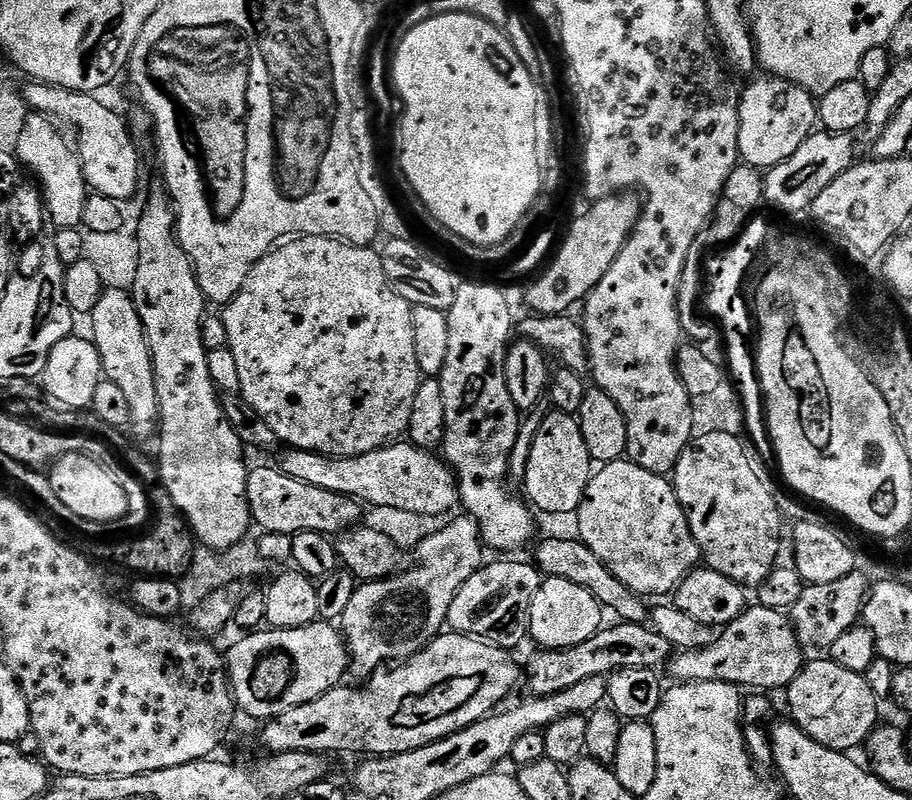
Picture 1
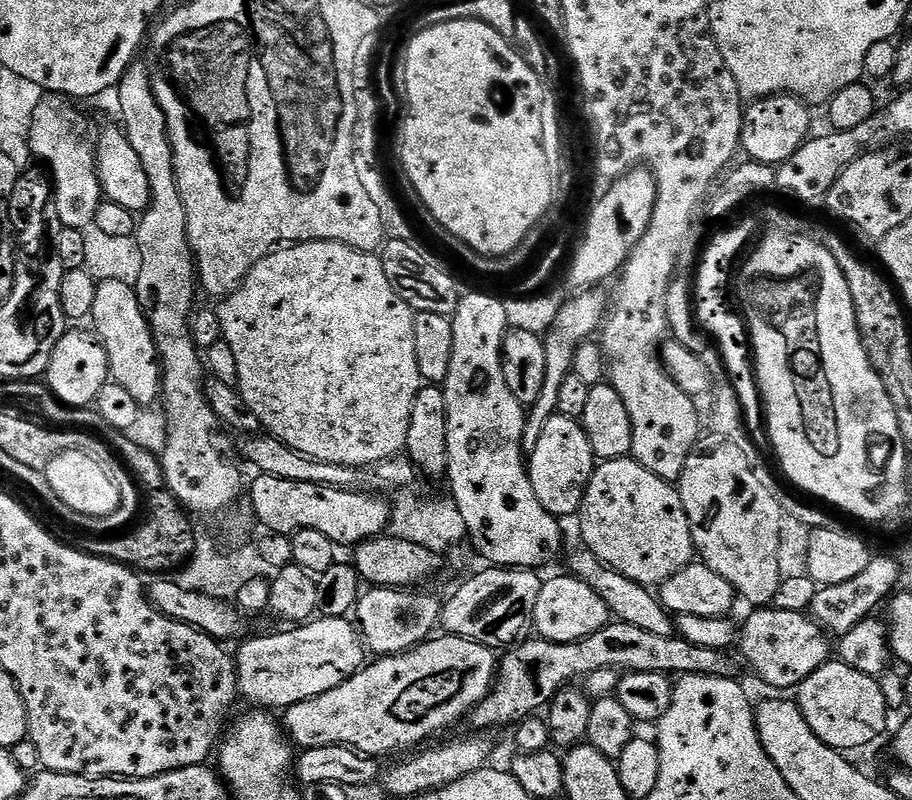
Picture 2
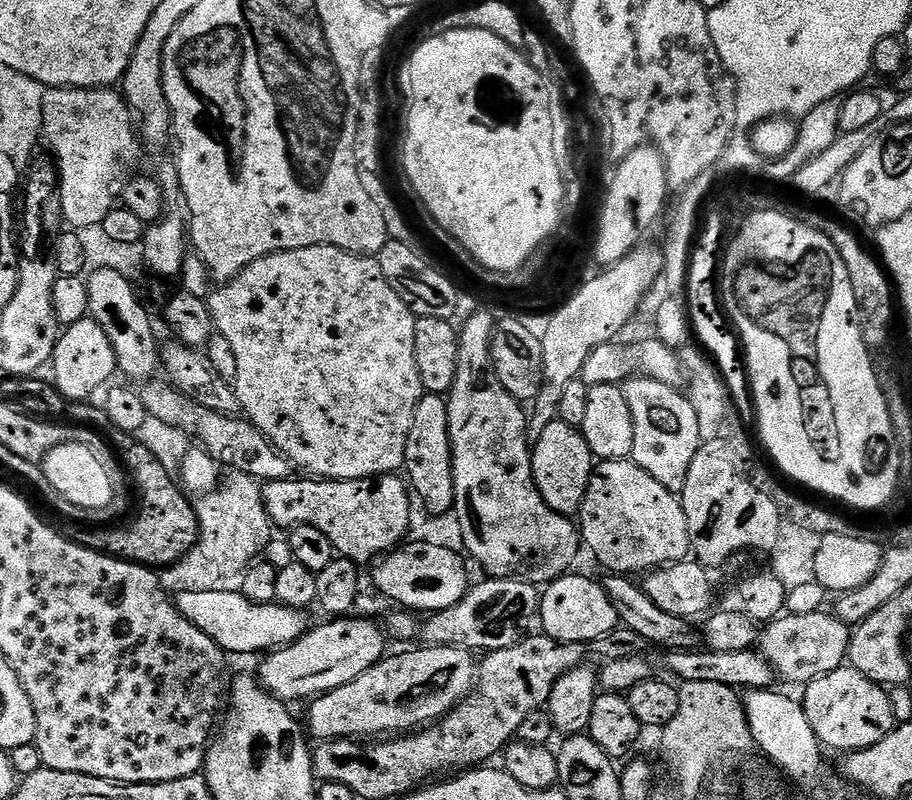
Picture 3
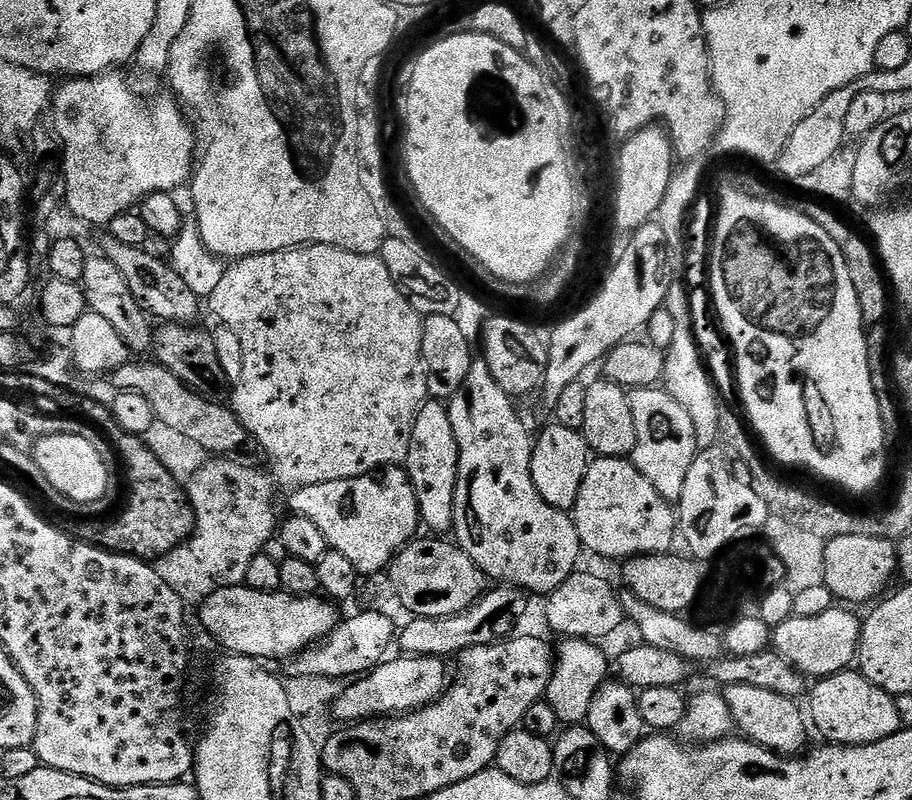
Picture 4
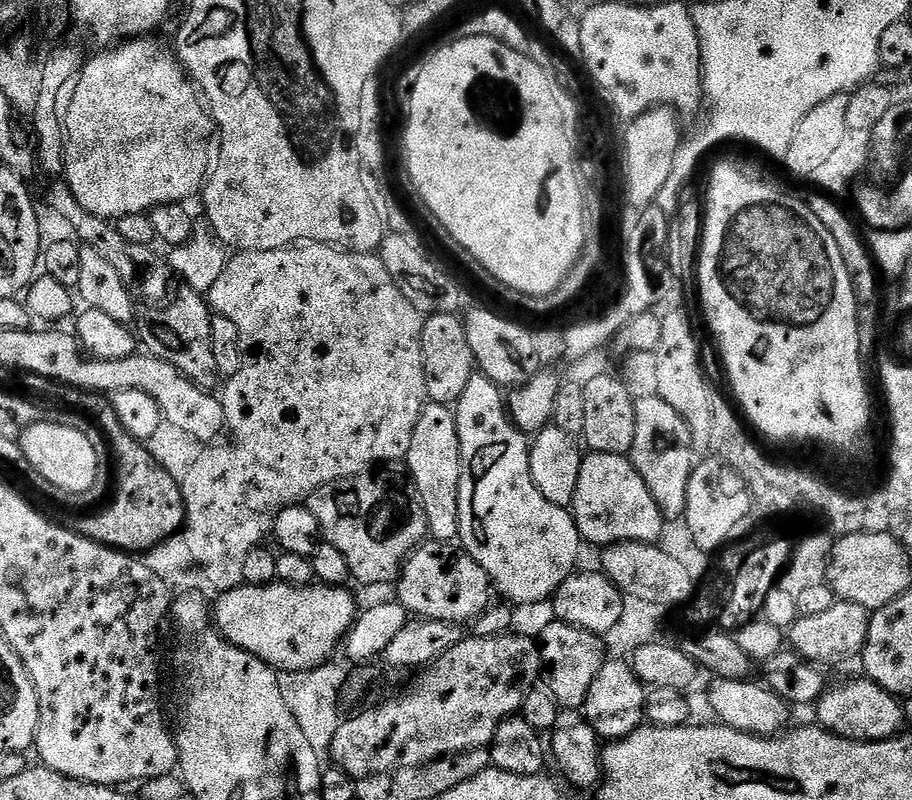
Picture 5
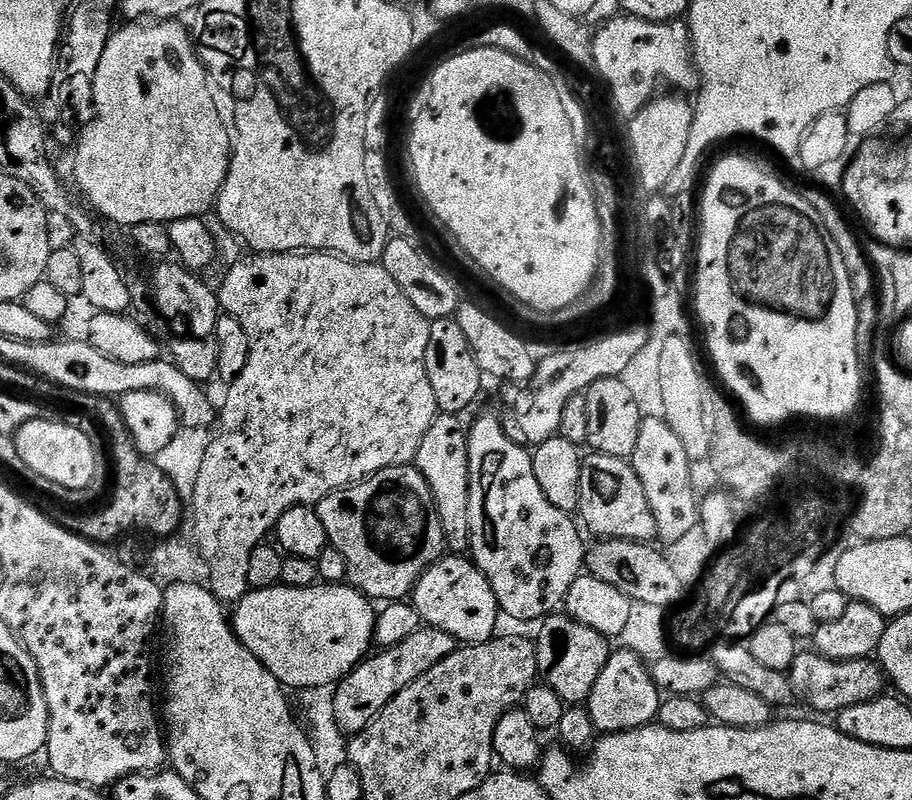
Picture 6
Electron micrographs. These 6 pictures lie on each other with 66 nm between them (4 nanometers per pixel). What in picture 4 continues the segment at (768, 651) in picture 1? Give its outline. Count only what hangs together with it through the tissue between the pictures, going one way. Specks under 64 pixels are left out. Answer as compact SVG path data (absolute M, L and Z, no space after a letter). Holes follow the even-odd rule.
M834 606L825 613L813 617L793 614L786 622L775 625L770 632L771 647L790 666L794 666L806 678L833 676L853 667L860 650L861 617L844 606Z

